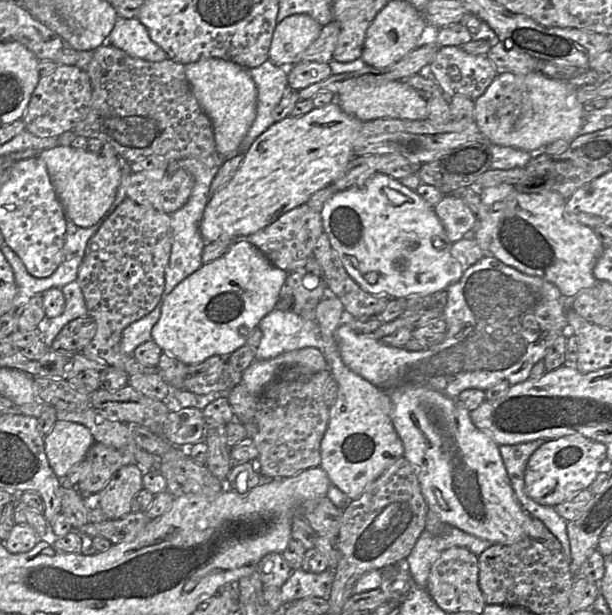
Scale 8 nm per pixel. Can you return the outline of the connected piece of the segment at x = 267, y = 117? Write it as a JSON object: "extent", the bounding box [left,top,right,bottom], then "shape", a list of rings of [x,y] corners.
{"extent":[240,60,291,153],"shape":[[[267,60],[248,72],[257,88],[257,115],[240,145],[241,153],[246,153],[253,141],[275,123],[274,110],[284,94],[291,90],[288,85],[287,67],[277,67]]]}

